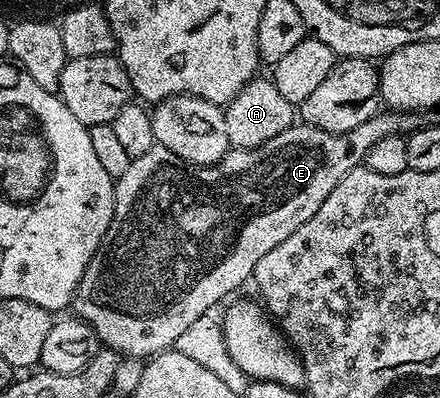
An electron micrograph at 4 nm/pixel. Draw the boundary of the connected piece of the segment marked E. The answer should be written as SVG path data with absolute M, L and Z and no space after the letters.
M381 110L377 115L367 118L367 122L355 126L355 130L346 132L328 132L313 124L295 122L290 128L275 134L275 138L271 138L258 148L230 147L218 164L188 164L186 160L179 158L179 154L171 154L171 150L167 150L159 143L153 144L151 150L147 150L147 154L132 157L127 171L116 177L113 186L113 221L109 224L107 234L101 240L96 254L85 268L83 278L77 287L77 293L73 296L71 308L72 311L77 311L74 312L76 319L86 320L95 330L98 341L104 347L112 348L122 357L152 358L158 352L172 349L176 339L183 330L187 329L187 326L194 325L199 318L212 313L213 307L224 296L231 295L240 284L248 285L252 281L255 266L259 266L259 258L263 258L263 254L275 250L275 246L279 246L279 242L291 238L291 234L295 234L295 230L299 230L299 226L303 226L303 222L307 222L307 218L311 218L311 214L315 214L315 210L319 210L319 206L323 206L327 194L331 194L331 190L335 190L335 186L339 186L339 182L343 182L345 175L351 169L364 165L367 150L371 150L371 146L375 146L375 142L379 142L379 138L396 136L404 132L415 132L422 127L423 120L420 120L421 118L416 112L402 114L396 110Z

